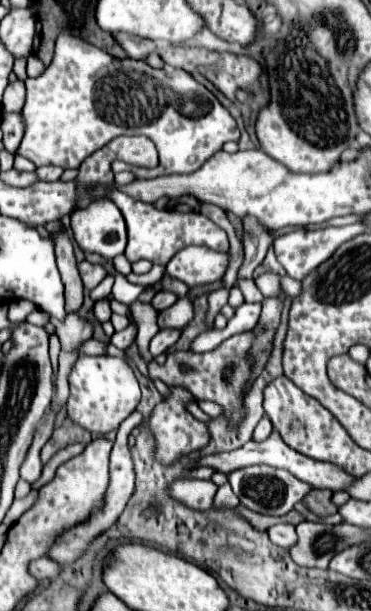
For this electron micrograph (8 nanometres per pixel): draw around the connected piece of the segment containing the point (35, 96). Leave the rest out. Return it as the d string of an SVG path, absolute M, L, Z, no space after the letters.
M62 28L56 38L54 60L44 70L42 76L26 80L26 104L22 108L24 120L24 138L18 148L18 154L32 160L36 166L62 166L78 168L84 158L102 148L108 140L122 134L144 134L148 136L160 154L160 164L142 178L156 178L166 174L190 174L196 172L210 156L214 156L228 140L238 140L240 130L232 114L218 102L218 98L194 80L192 74L166 66L152 68L144 60L124 58L118 60L108 52L86 44L86 40L74 36L70 28Z

